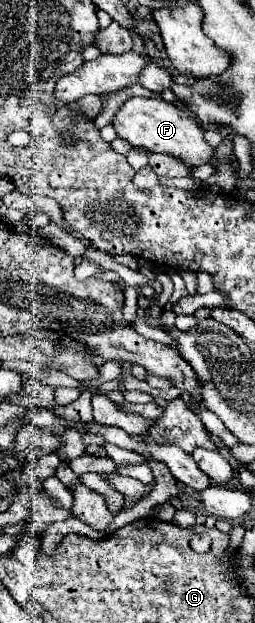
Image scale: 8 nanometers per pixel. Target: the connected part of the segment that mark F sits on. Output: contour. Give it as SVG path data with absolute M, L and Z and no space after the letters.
M128 98L114 116L112 124L116 128L116 134L136 148L180 158L190 168L202 164L220 164L216 158L216 150L202 136L202 126L198 126L198 122L186 110L172 106L162 98Z

